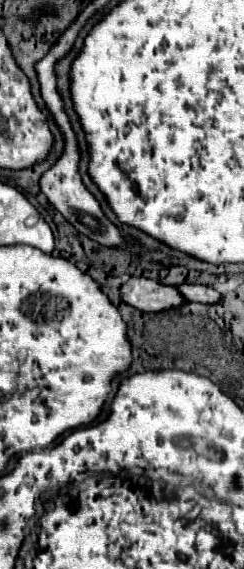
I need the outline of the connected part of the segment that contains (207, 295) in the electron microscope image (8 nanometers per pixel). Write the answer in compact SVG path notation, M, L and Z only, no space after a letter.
M177 285L177 291L187 299L187 301L197 301L197 303L217 303L221 295L207 285Z

